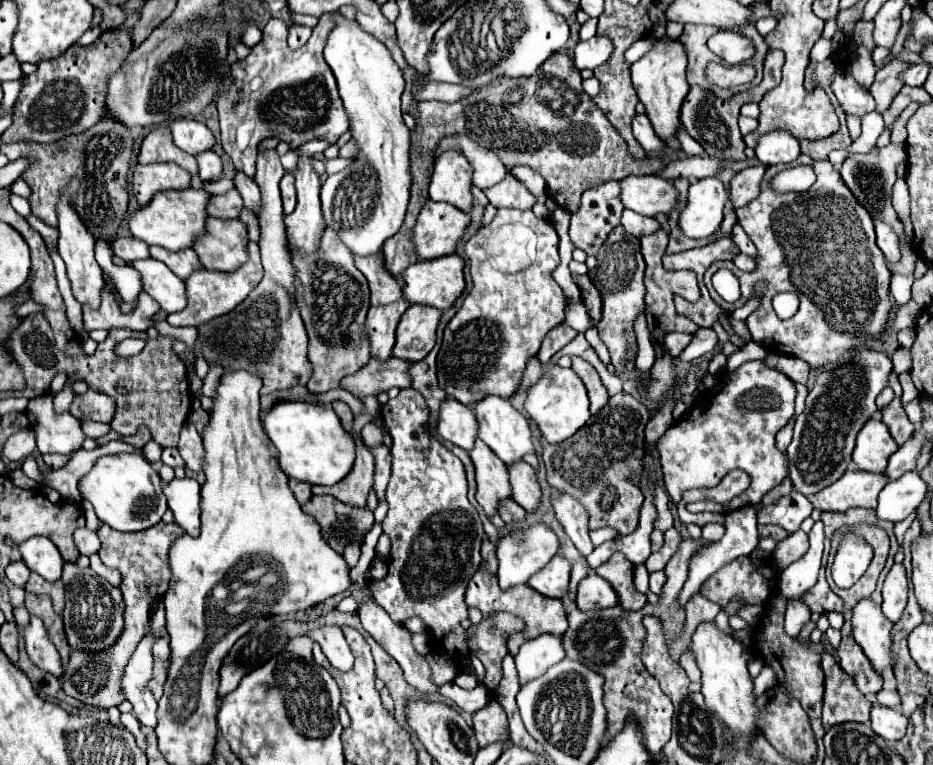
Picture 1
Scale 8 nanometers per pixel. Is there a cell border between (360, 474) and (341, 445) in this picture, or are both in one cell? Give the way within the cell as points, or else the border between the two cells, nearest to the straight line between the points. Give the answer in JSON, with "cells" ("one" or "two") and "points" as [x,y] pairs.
{"cells":"two","points":[[311,485],[334,485],[348,475],[355,460],[355,442],[349,431]]}

